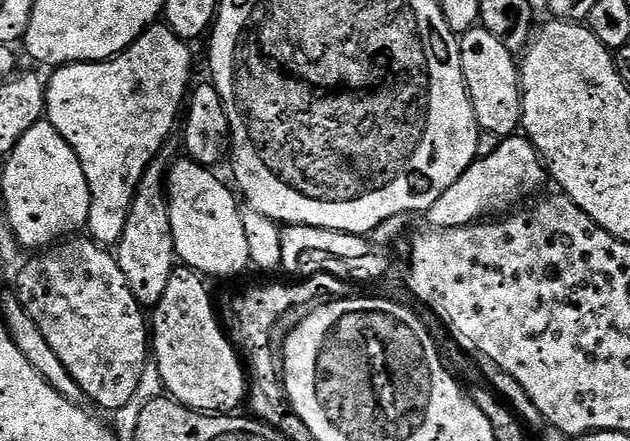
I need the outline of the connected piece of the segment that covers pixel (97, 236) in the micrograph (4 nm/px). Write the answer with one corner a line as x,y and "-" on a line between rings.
154,24
138,36
128,48
117,55
116,58
110,58
108,62
95,62
92,64
74,64
71,66
58,66
52,71
53,74
47,78
45,88
45,112
47,121
55,127
59,132
59,136
63,136
63,140
67,140
67,144
75,152
75,156
79,160
79,164
83,168
83,176
87,176
87,184
91,192
91,208
89,209
89,221
87,223
88,237
95,242
100,242
106,248
116,247
123,236
123,228
127,228
127,216
131,204
135,200
135,192
137,185
143,180
145,170
152,164
154,158
166,149
165,141
169,138
169,133
173,130
173,125
178,125
179,119
183,114
183,107
187,102
187,95
191,90
191,81
189,77
193,74
193,54
189,51
190,43
184,38
180,38
173,29
167,24

